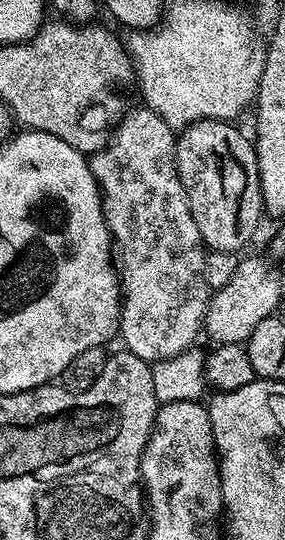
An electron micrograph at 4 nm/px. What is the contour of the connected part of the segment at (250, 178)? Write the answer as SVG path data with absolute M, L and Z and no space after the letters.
M194 121L176 136L175 166L204 246L238 254L254 239L265 210L254 144L235 127L230 121Z

